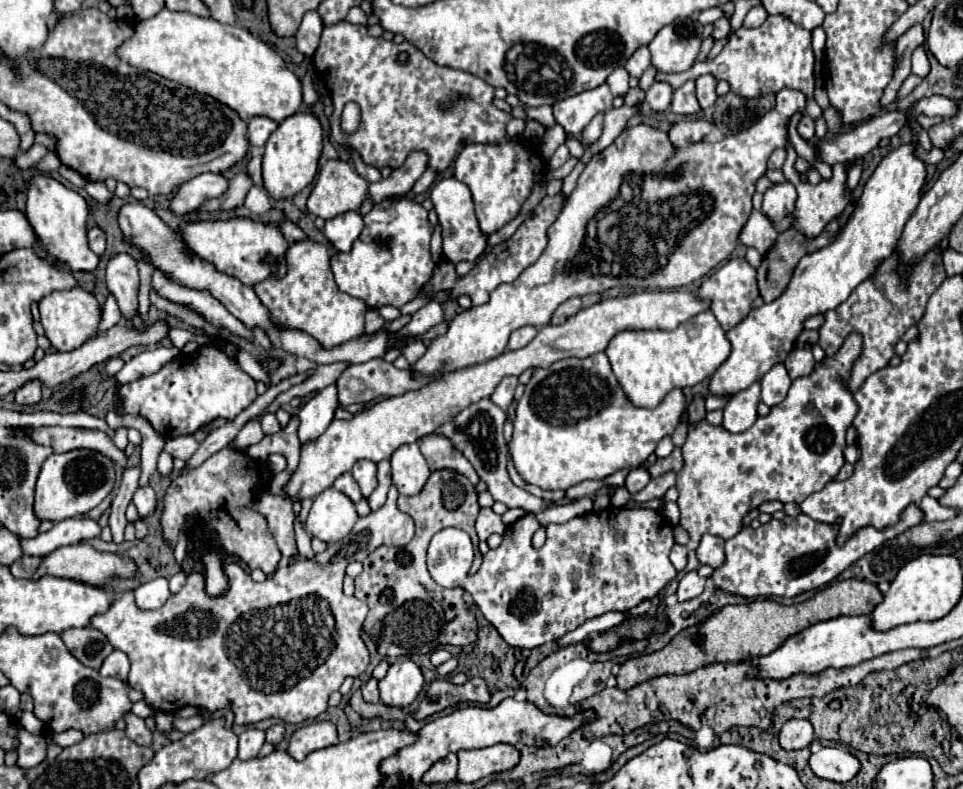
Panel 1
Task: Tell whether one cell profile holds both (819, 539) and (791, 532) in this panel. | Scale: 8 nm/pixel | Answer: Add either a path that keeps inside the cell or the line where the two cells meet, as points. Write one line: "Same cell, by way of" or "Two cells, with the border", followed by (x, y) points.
Same cell, by way of (800, 545), (790, 536)

